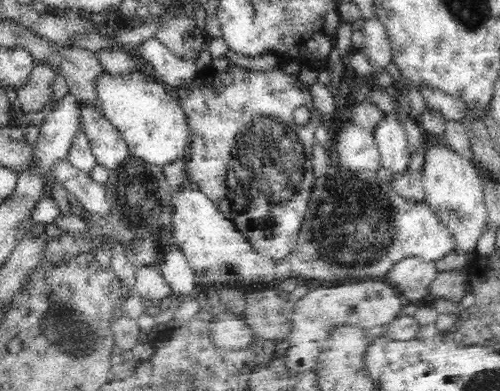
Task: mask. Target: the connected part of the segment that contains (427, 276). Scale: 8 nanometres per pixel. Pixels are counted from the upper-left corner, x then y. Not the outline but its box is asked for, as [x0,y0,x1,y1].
[383,256,438,304]

